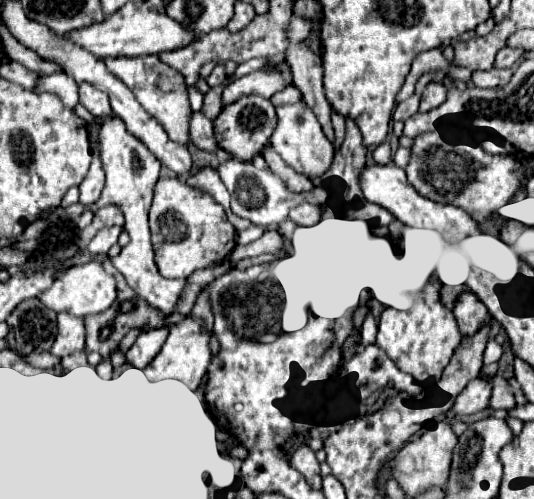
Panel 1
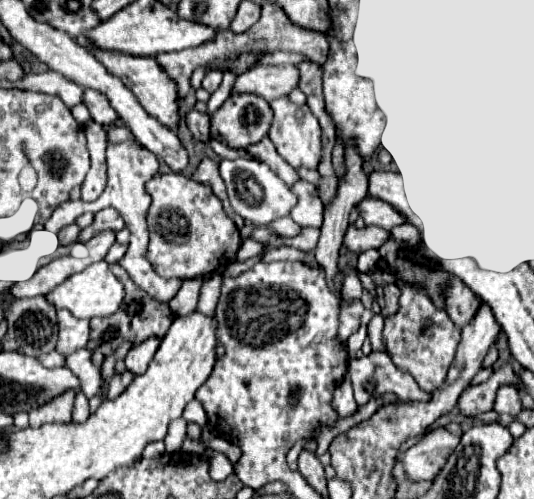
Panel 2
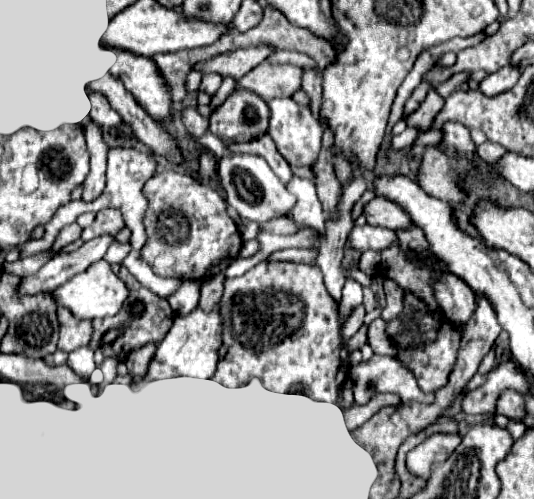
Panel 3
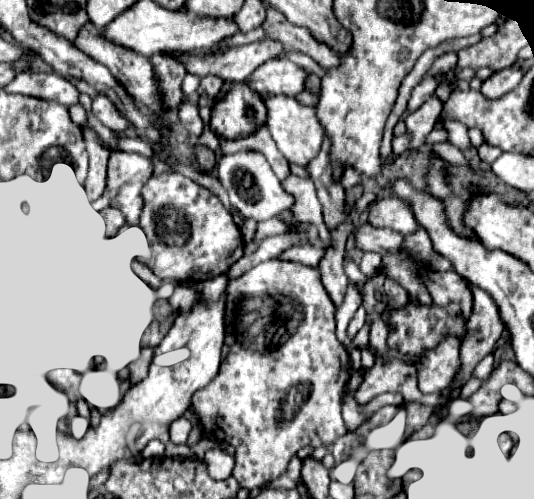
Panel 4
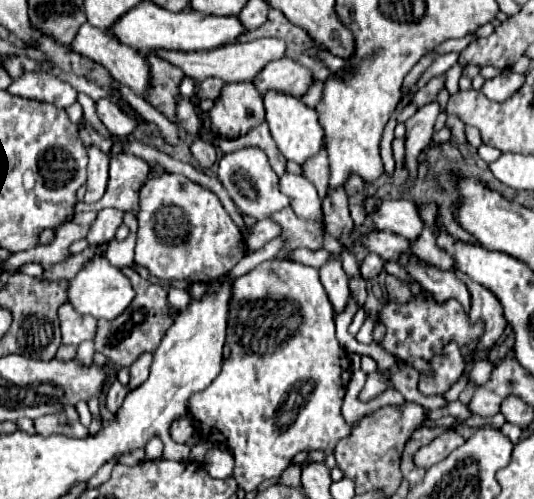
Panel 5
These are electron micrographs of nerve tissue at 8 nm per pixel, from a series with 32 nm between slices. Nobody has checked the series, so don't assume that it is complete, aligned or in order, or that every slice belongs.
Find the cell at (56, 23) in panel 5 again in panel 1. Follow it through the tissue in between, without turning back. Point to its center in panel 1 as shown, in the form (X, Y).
(67, 9)

